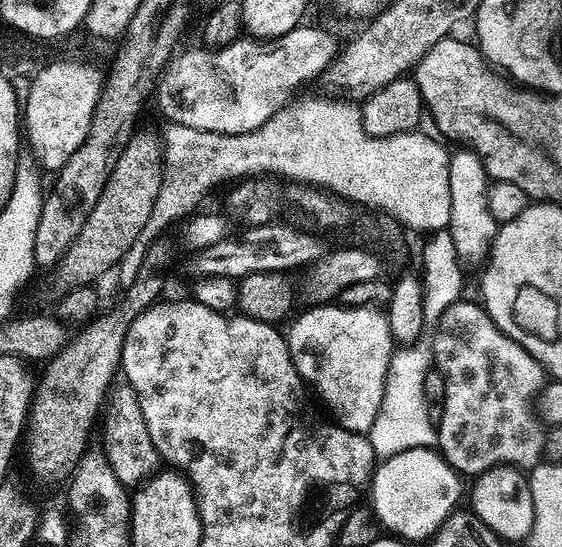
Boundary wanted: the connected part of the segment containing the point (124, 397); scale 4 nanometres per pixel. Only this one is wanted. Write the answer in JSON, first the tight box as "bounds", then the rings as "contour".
{"bounds":[99,381,159,488],"contour":[[[117,381],[109,388],[99,419],[99,435],[100,431],[100,450],[111,465],[111,473],[119,477],[124,487],[136,488],[158,470],[159,456],[151,442],[151,433],[147,433],[147,421],[143,421],[143,409],[139,409],[139,397],[135,397],[135,389],[131,389],[129,383]]]}

